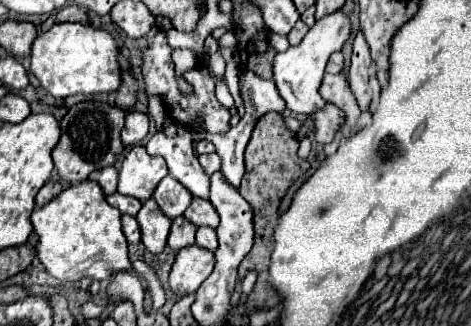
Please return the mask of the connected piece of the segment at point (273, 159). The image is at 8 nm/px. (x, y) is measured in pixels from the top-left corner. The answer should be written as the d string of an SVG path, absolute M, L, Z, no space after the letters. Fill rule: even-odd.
M276 112L264 114L264 118L258 120L252 138L246 146L246 174L240 186L242 198L252 206L254 212L254 246L240 264L238 280L244 280L244 276L250 270L256 270L258 274L266 272L266 276L258 276L254 292L248 296L246 302L248 310L252 310L254 306L276 306L282 300L280 294L268 284L268 264L270 264L270 254L274 250L274 226L278 222L280 200L286 196L288 188L310 168L310 164L306 160L300 160L296 152L298 152L298 138L294 132L286 128L284 118Z

